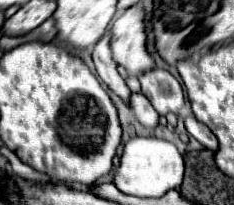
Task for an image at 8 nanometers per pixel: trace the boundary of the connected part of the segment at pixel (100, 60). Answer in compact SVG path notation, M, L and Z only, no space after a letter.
M106 31L100 41L92 47L92 61L96 65L96 71L100 75L100 79L116 93L120 95L126 103L128 103L128 97L130 97L130 89L126 87L124 79L120 77L120 73L116 71L116 63L112 59L112 53L110 53L110 31Z

